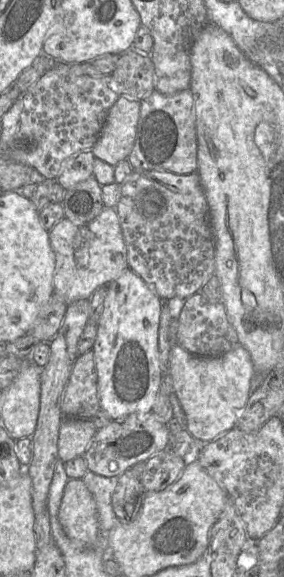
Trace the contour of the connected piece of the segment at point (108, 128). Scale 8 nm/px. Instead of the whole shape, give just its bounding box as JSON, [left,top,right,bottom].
[92,96,140,167]

